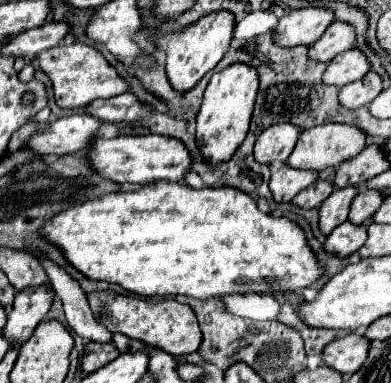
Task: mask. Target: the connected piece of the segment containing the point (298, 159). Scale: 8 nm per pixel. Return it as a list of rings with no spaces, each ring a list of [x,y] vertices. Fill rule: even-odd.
[[[328,122],[328,124],[320,124],[308,130],[302,130],[300,140],[294,148],[294,152],[288,158],[288,166],[292,168],[306,168],[306,170],[324,170],[330,166],[338,166],[350,158],[354,158],[356,154],[360,154],[366,148],[366,138],[368,134],[364,130],[360,130],[354,124],[338,124],[338,122]]]

